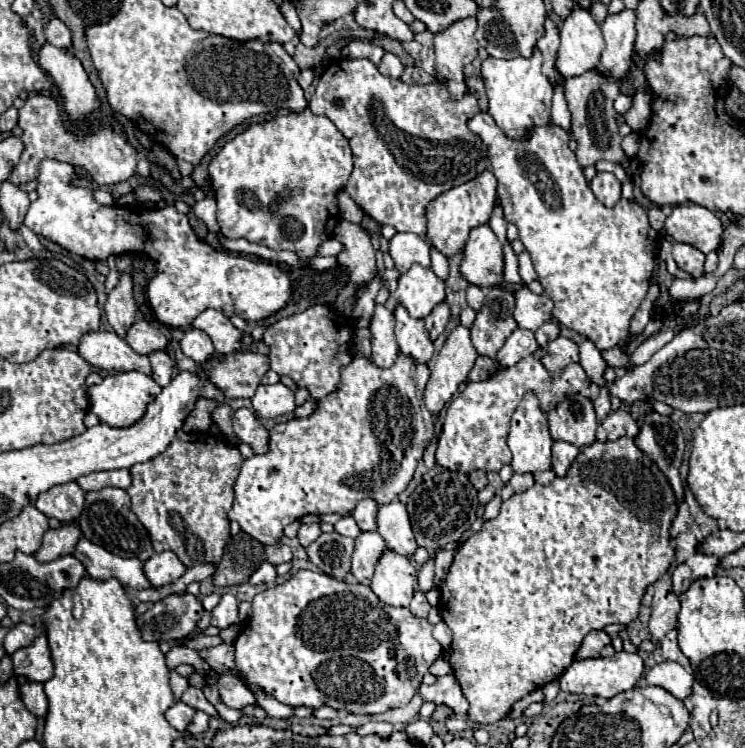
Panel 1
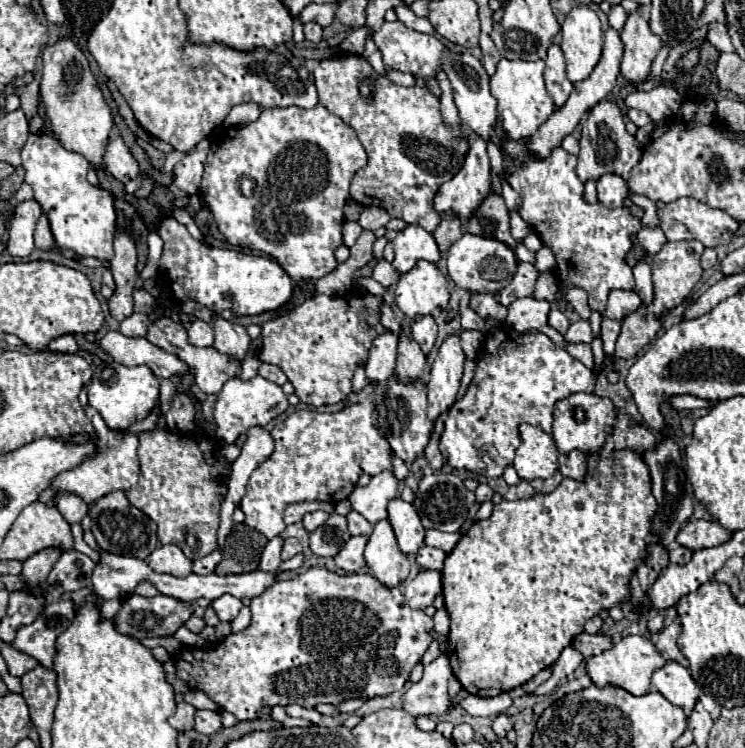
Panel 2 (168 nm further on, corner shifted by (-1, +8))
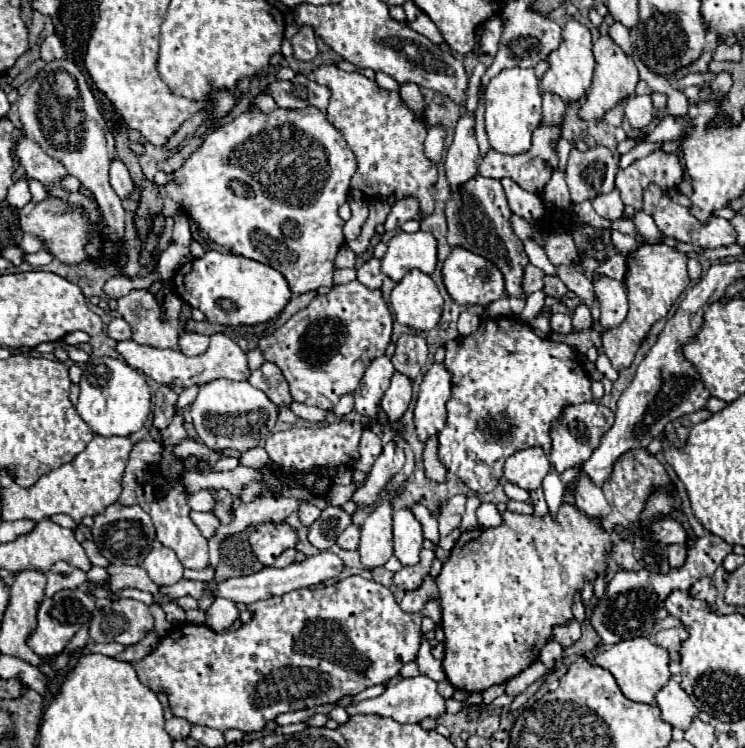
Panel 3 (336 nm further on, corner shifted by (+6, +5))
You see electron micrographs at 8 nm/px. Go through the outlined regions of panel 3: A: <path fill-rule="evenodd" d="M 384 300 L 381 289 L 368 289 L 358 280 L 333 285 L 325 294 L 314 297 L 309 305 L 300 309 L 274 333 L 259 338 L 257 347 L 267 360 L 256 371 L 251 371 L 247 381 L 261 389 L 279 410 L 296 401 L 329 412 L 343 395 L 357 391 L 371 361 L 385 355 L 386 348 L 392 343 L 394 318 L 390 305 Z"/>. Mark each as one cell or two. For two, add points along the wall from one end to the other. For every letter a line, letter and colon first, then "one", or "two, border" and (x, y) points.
A: two, border (267, 360), (273, 362), (283, 374), (293, 400)

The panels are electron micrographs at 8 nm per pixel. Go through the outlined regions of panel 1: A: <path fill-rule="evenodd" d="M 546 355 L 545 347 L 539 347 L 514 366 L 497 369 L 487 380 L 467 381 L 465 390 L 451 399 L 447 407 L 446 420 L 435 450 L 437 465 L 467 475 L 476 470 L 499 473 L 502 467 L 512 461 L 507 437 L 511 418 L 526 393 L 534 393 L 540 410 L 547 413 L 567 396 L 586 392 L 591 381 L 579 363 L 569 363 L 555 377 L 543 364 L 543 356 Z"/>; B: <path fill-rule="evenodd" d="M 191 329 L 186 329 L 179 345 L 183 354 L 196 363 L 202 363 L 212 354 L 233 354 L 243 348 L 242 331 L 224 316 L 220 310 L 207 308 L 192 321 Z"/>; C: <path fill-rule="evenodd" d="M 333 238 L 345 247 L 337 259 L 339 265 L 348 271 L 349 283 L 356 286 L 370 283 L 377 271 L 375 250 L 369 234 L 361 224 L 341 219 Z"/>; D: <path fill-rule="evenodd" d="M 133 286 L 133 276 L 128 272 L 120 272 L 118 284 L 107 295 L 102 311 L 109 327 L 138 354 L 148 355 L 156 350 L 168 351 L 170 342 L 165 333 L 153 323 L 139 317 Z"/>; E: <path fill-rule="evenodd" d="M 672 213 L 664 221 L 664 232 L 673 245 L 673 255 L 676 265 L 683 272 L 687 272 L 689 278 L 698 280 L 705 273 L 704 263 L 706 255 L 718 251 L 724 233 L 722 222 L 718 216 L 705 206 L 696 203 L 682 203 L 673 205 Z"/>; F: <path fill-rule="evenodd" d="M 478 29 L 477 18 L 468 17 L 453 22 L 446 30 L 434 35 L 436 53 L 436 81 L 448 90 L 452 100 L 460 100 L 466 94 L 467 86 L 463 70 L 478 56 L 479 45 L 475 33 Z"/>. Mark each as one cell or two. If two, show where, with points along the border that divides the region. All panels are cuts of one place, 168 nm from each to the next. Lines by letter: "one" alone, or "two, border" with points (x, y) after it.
A: one
B: two, border (192, 327), (201, 329), (208, 336), (215, 352)
C: one
D: two, border (139, 317), (127, 329), (123, 335), (124, 338)
E: two, border (670, 239), (673, 238), (676, 241), (693, 245), (705, 255)
F: one

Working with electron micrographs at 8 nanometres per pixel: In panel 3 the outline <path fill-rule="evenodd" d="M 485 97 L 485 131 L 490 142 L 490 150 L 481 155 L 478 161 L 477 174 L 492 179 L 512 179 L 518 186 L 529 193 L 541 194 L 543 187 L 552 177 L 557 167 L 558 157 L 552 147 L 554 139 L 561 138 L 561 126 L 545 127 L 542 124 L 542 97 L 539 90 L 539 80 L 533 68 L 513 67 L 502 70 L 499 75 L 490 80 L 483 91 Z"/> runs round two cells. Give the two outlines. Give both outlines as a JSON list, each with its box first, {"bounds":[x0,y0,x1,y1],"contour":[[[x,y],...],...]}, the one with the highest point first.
[{"bounds":[483,67,543,155],"contour":[[[513,67],[502,70],[490,80],[483,91],[485,97],[485,131],[490,148],[505,153],[518,155],[532,146],[534,131],[540,127],[543,119],[542,97],[539,80],[533,68]]]},{"bounds":[477,125,561,194],"contour":[[[540,125],[540,127],[534,131],[534,134],[532,134],[532,146],[530,149],[518,155],[498,153],[498,151],[490,148],[490,150],[488,150],[485,155],[481,155],[479,159],[477,174],[482,175],[482,177],[499,180],[508,177],[525,191],[541,194],[543,187],[548,180],[551,179],[552,173],[557,167],[558,157],[556,156],[555,148],[552,147],[552,141],[561,138],[561,133],[561,126],[551,128]]]}]

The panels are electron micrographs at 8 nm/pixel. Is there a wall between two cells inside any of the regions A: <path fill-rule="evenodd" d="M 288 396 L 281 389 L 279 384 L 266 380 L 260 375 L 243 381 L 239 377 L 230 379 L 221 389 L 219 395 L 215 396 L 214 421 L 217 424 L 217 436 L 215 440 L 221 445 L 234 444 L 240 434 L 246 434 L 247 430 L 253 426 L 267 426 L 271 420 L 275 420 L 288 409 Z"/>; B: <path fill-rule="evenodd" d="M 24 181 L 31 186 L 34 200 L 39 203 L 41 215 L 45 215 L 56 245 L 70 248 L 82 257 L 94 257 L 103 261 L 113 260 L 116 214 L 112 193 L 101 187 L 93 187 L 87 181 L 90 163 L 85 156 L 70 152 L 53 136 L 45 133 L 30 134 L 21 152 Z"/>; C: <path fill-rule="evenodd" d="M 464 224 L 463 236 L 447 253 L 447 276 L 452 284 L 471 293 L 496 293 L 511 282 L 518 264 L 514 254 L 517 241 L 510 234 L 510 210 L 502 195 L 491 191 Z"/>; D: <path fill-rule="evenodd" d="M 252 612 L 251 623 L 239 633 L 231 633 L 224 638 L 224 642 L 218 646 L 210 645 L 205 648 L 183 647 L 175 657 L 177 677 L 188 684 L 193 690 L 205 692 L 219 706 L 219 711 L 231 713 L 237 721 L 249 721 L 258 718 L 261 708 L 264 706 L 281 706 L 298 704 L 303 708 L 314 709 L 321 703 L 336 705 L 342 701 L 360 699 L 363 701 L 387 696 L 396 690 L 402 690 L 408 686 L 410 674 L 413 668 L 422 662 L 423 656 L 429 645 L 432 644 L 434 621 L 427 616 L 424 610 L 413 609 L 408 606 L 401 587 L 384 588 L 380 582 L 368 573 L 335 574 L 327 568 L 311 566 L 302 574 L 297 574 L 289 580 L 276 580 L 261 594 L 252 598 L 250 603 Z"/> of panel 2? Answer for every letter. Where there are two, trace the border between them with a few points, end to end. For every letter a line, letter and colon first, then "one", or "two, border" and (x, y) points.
A: one
B: one
C: two, border (465, 231), (482, 236), (495, 237), (513, 249)
D: one

